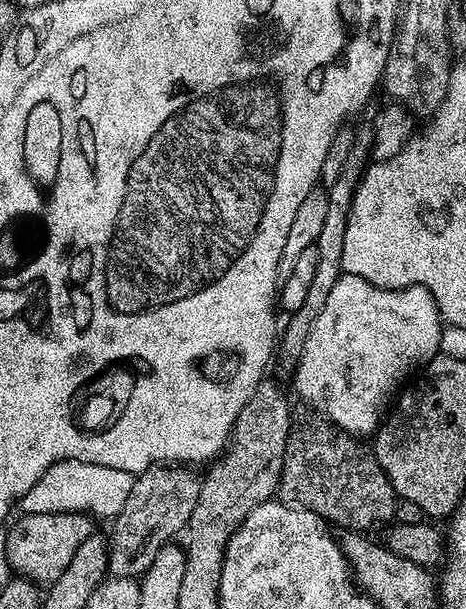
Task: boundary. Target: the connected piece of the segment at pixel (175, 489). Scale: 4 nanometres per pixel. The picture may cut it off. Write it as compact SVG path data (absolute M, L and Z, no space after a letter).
M164 463L136 476L133 491L129 491L129 499L125 499L125 507L121 507L119 514L110 522L107 550L107 572L110 576L142 578L157 551L186 530L189 515L193 515L193 506L197 503L201 481L198 476L178 473L175 469L178 468Z

